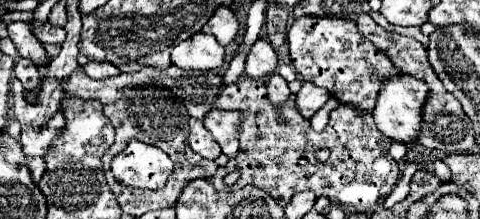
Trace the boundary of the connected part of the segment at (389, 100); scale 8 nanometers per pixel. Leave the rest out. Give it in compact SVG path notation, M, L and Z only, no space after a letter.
M397 75L391 77L385 85L381 85L381 93L377 99L377 107L373 111L373 119L377 129L385 133L391 141L397 143L415 143L419 133L421 133L421 123L423 123L423 107L427 101L427 95L431 93L429 85L425 81L419 81L411 75Z

